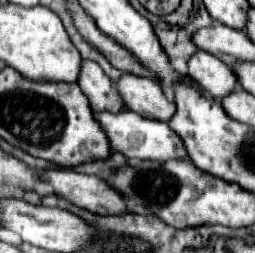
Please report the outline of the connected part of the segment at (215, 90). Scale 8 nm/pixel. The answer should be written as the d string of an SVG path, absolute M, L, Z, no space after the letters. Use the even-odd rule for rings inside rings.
M197 50L187 62L187 76L203 88L203 92L215 100L227 96L231 90L239 88L233 70L219 58L205 50Z

